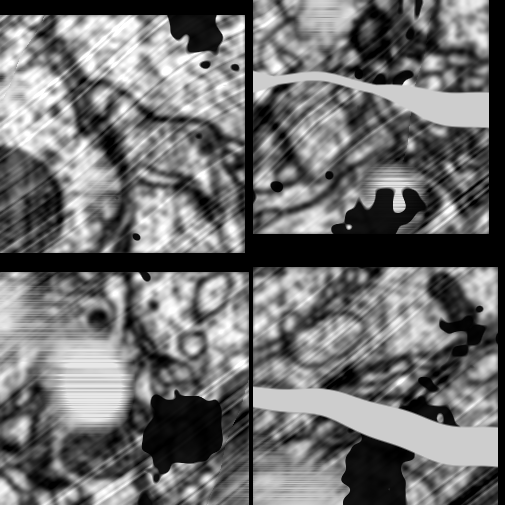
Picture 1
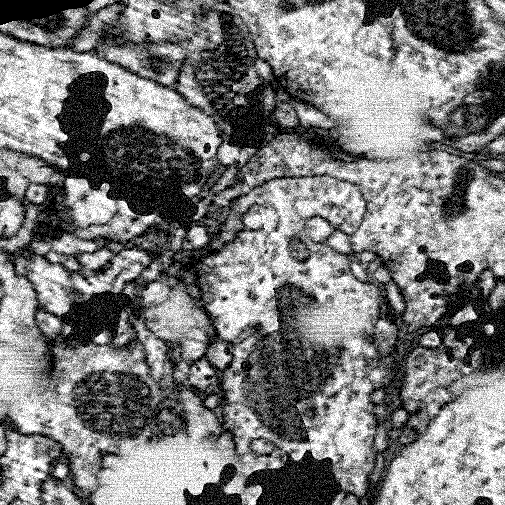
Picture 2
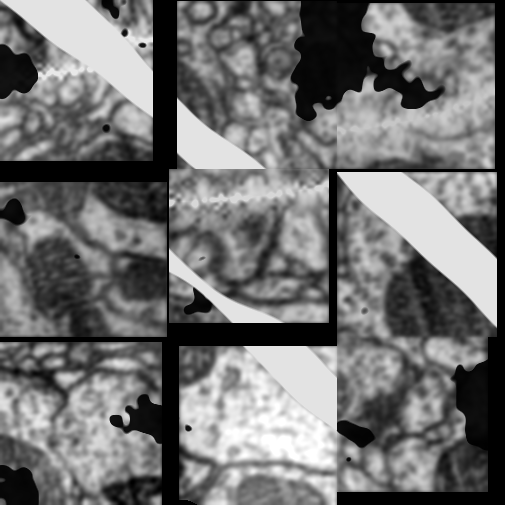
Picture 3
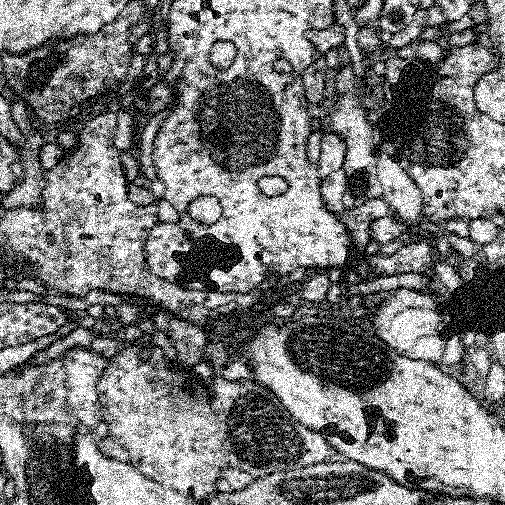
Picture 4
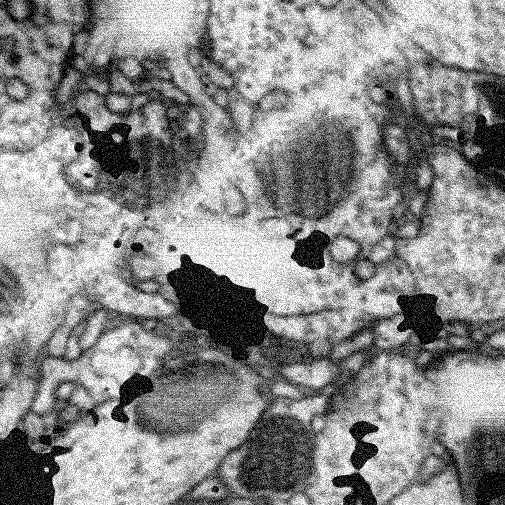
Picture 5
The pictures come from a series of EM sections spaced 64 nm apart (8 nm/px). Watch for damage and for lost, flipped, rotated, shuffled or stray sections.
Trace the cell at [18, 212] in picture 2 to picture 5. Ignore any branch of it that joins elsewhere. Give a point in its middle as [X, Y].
[32, 424]

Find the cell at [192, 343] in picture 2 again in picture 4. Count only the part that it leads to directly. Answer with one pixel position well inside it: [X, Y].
[333, 190]

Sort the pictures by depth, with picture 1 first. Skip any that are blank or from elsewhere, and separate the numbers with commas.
1, 3, 2, 5, 4

